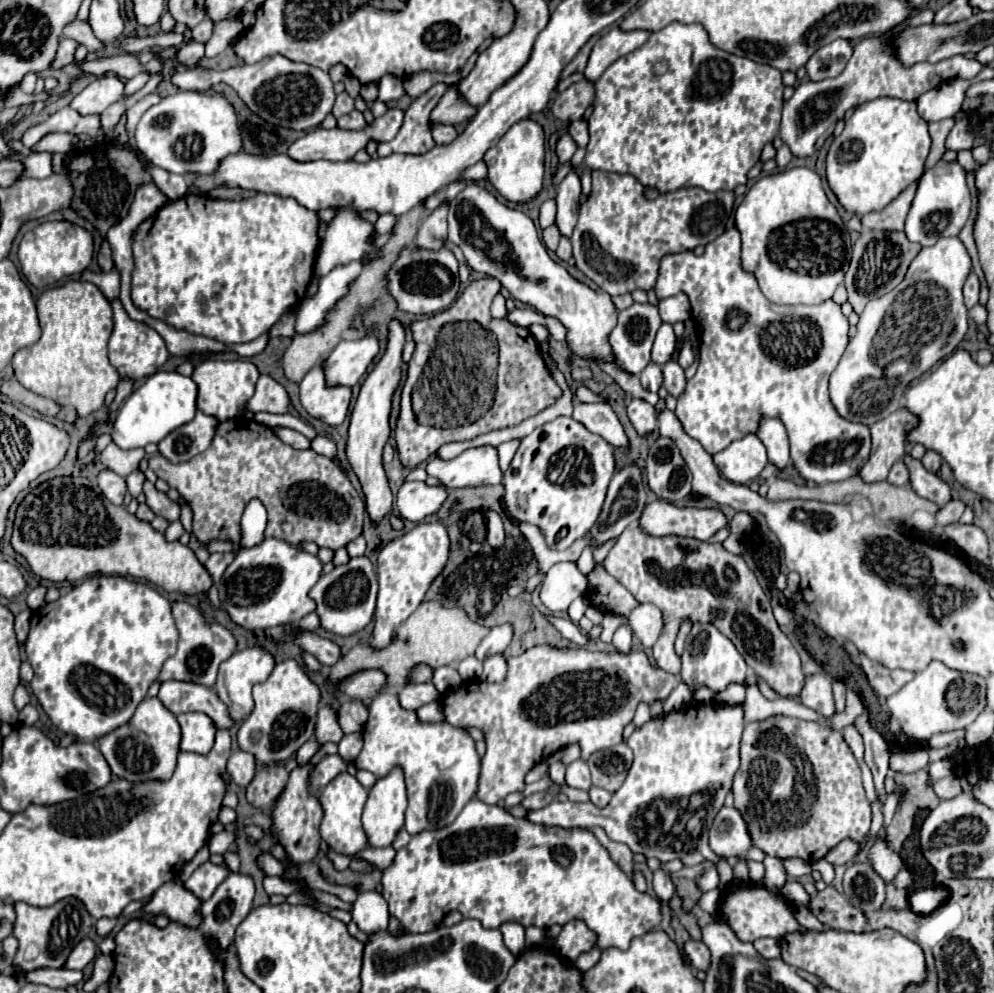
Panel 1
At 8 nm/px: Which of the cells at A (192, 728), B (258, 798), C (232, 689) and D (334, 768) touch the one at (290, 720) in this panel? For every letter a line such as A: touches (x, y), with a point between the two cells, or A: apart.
A: apart
B: touches (271, 764)
C: touches (251, 693)
D: apart

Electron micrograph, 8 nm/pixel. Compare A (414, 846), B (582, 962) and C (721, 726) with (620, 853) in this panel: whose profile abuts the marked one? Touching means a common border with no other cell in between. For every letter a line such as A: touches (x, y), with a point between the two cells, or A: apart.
A: touches (617, 865)
B: apart
C: touches (628, 847)

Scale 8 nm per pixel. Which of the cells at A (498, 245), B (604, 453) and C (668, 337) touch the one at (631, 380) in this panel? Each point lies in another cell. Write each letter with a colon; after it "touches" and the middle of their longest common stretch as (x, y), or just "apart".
A: touches (606, 361)
B: apart
C: apart

